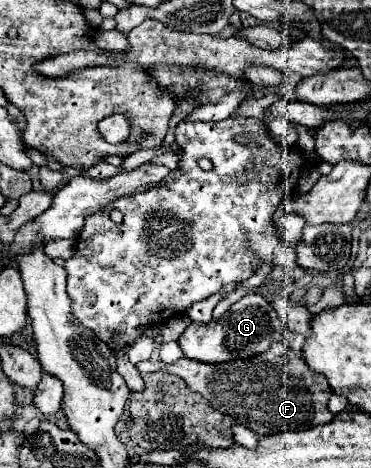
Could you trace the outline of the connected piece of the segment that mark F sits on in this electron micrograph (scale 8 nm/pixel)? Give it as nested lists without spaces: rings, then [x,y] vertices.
[[[271,343],[271,347],[253,357],[235,359],[227,363],[201,363],[195,359],[181,359],[175,365],[167,363],[151,363],[145,361],[137,365],[139,371],[169,371],[181,379],[185,379],[187,387],[193,393],[205,397],[211,407],[221,413],[227,413],[235,419],[235,423],[259,433],[271,435],[277,431],[299,431],[311,429],[315,425],[323,425],[331,421],[333,415],[327,409],[329,385],[323,375],[311,373],[305,361],[295,355],[285,343]]]

